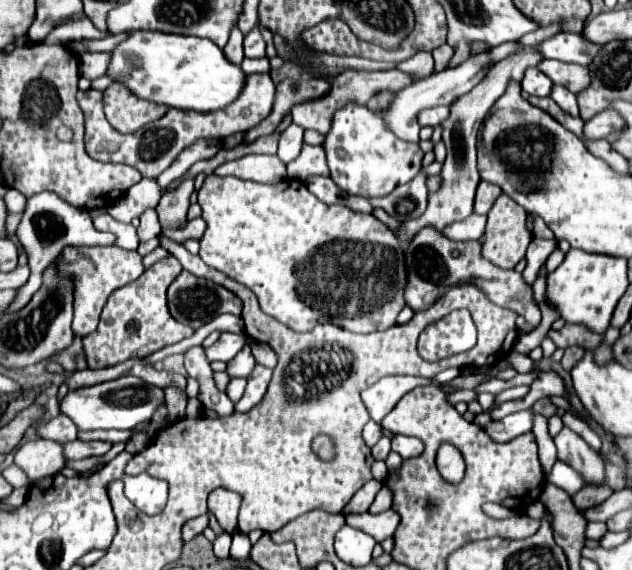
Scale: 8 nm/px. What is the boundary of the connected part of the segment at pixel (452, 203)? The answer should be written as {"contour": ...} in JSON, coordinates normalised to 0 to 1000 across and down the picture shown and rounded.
{"contour":[[[878,39],[872,46],[856,46],[853,53],[831,60],[824,70],[818,70],[818,77],[824,84],[815,95],[790,105],[777,119],[771,137],[764,137],[755,147],[755,154],[748,154],[745,161],[729,168],[723,179],[717,179],[710,207],[698,218],[701,221],[701,249],[707,256],[707,281],[704,281],[701,298],[698,298],[701,323],[698,323],[695,337],[679,340],[679,361],[676,361],[672,375],[666,379],[666,389],[672,396],[688,396],[688,404],[701,404],[707,393],[736,386],[748,372],[748,347],[752,347],[752,333],[758,323],[758,302],[755,302],[755,232],[758,232],[758,221],[761,221],[764,207],[771,204],[771,193],[790,172],[790,165],[799,161],[802,144],[805,140],[824,144],[828,123],[837,116],[850,116],[859,105],[859,95],[853,95],[853,77],[862,74],[866,67],[875,67],[884,56],[891,56],[891,53],[888,53],[884,39]]]}

